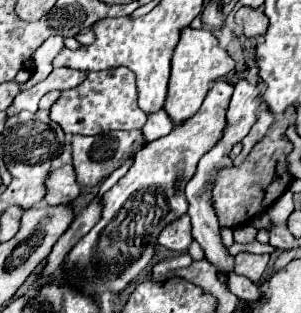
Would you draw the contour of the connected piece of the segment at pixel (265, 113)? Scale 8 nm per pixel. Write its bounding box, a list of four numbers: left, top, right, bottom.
[234,103,274,164]

